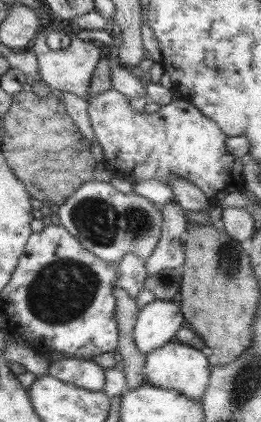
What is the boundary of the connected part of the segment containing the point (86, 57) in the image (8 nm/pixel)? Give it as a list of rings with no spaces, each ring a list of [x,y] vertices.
[[[75,29],[75,36],[73,36],[73,38],[71,38],[70,45],[66,49],[51,50],[51,46],[49,46],[49,44],[47,44],[47,38],[49,38],[49,36],[47,36],[47,32],[43,32],[43,34],[39,34],[39,38],[37,38],[37,40],[35,40],[35,44],[31,44],[31,45],[33,45],[32,51],[37,56],[37,60],[39,60],[41,80],[42,81],[44,80],[44,82],[50,88],[56,88],[57,90],[61,90],[62,92],[73,92],[73,93],[75,93],[75,96],[80,96],[81,98],[85,98],[87,91],[89,91],[90,80],[91,80],[91,78],[93,78],[94,68],[98,64],[97,60],[99,60],[99,58],[101,58],[101,52],[99,52],[99,48],[95,48],[95,46],[93,46],[93,44],[91,42],[89,42],[89,40],[82,40],[81,38],[78,38],[76,35],[76,29]]]

